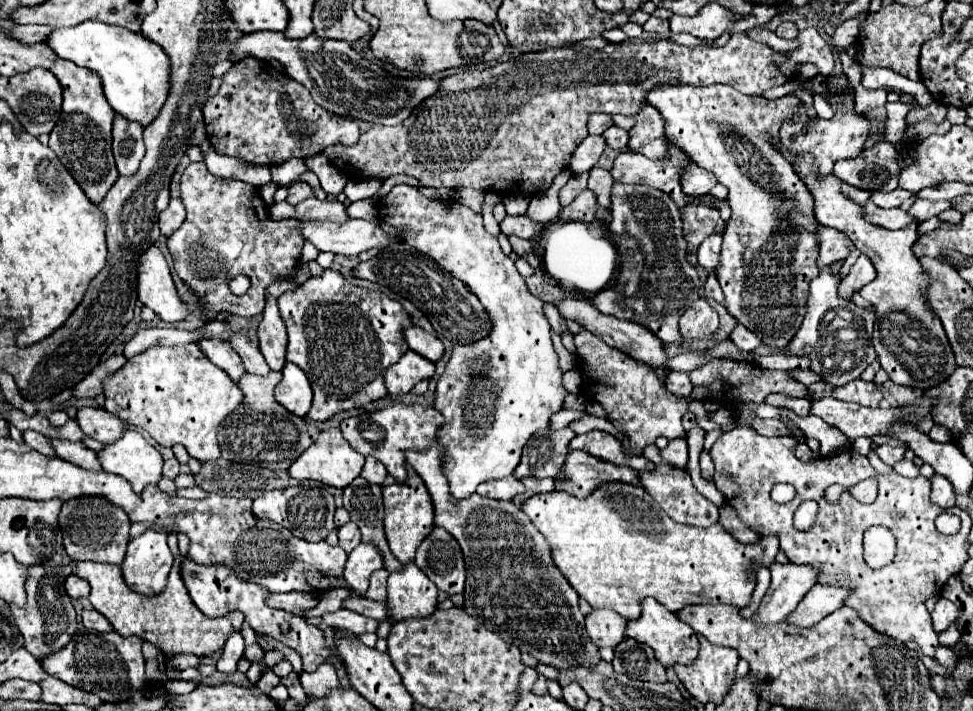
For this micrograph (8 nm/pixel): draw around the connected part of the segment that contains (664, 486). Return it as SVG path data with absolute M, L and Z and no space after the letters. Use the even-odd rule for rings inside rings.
M656 466L656 472L640 472L640 480L642 480L642 486L648 490L648 494L660 504L660 508L674 522L690 524L690 526L712 526L718 520L718 508L694 488L688 472L680 468Z

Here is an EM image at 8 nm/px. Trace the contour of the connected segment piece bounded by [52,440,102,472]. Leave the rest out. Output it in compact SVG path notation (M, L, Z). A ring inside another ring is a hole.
M52 440L52 446L56 450L56 454L80 468L86 470L94 470L94 472L102 472L102 466L98 462L98 454L90 448L86 448L84 444L72 444L72 442L64 442L64 440Z

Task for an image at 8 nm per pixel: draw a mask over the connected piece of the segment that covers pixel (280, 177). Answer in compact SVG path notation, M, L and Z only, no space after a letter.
M292 158L292 160L286 160L284 164L272 166L270 172L272 172L272 182L286 186L286 184L292 184L302 172L306 172L306 164L304 164L304 160Z

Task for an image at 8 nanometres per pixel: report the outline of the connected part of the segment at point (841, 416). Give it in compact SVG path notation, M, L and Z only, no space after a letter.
M832 396L814 400L810 406L810 414L822 418L824 422L840 428L848 438L856 440L860 436L874 436L874 434L886 434L894 418L908 420L904 414L920 414L924 418L930 414L932 402L928 402L926 396L916 406L902 406L902 408L864 408L860 404L840 402Z

